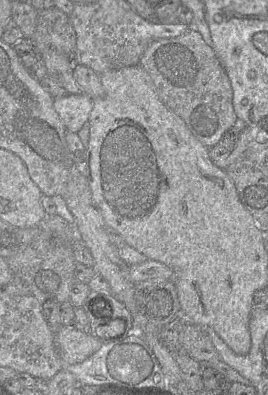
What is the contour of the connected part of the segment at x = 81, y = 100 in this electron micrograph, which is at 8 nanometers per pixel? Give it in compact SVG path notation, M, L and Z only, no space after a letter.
M84 93L68 94L60 98L54 98L53 106L63 121L66 130L78 133L89 120L93 109L93 99Z

